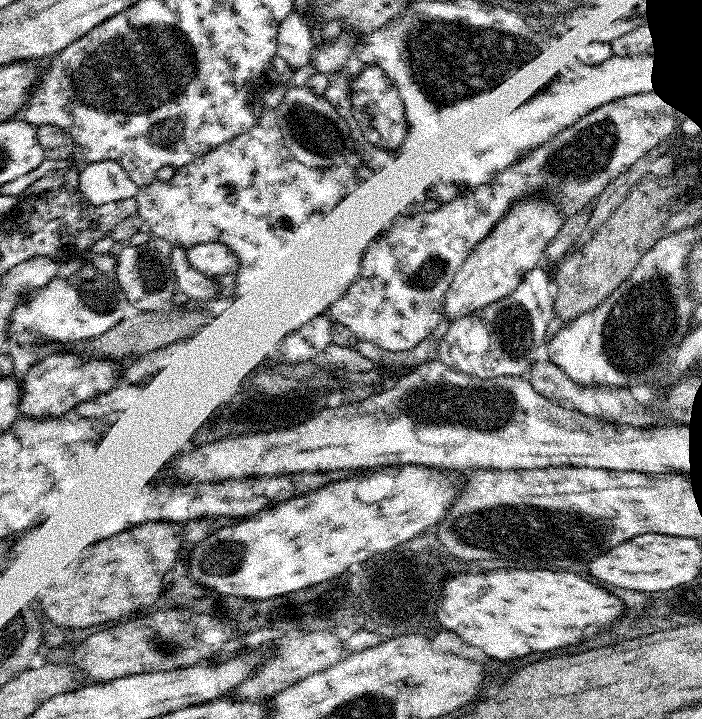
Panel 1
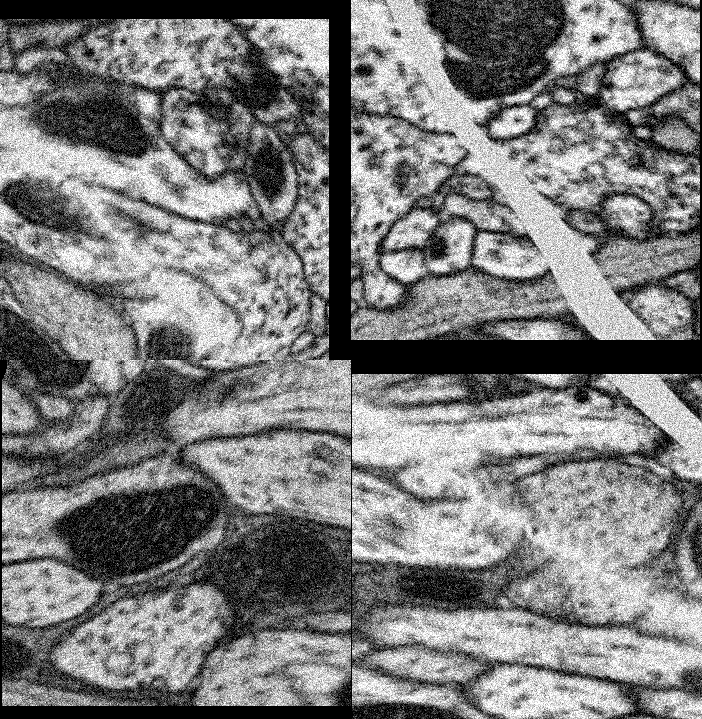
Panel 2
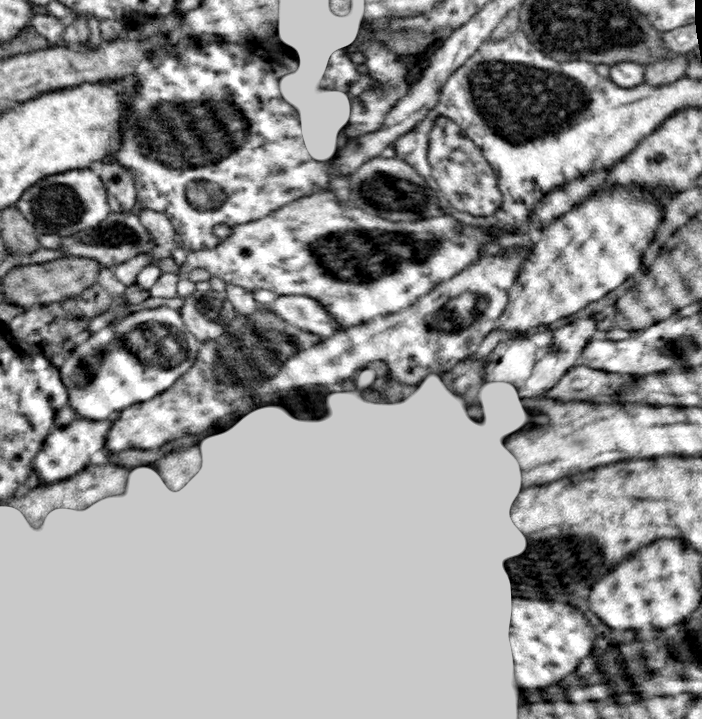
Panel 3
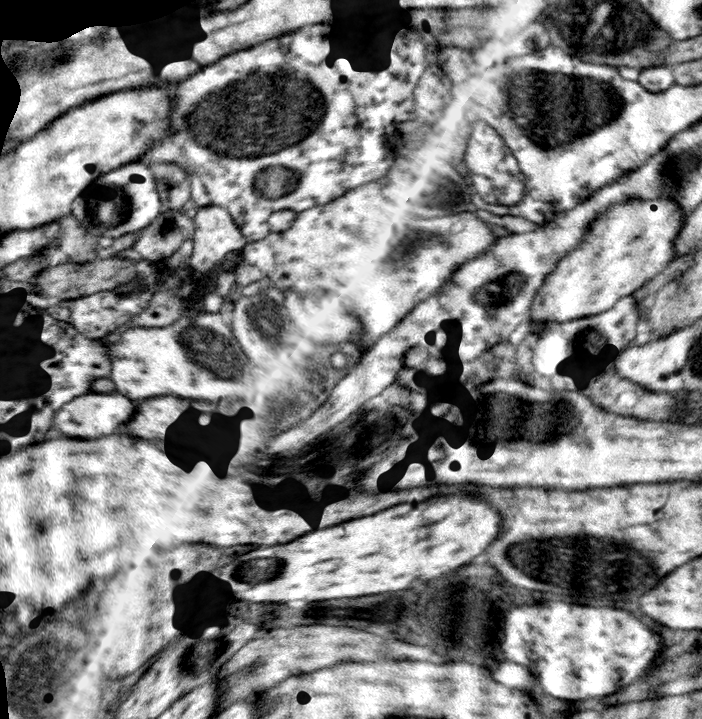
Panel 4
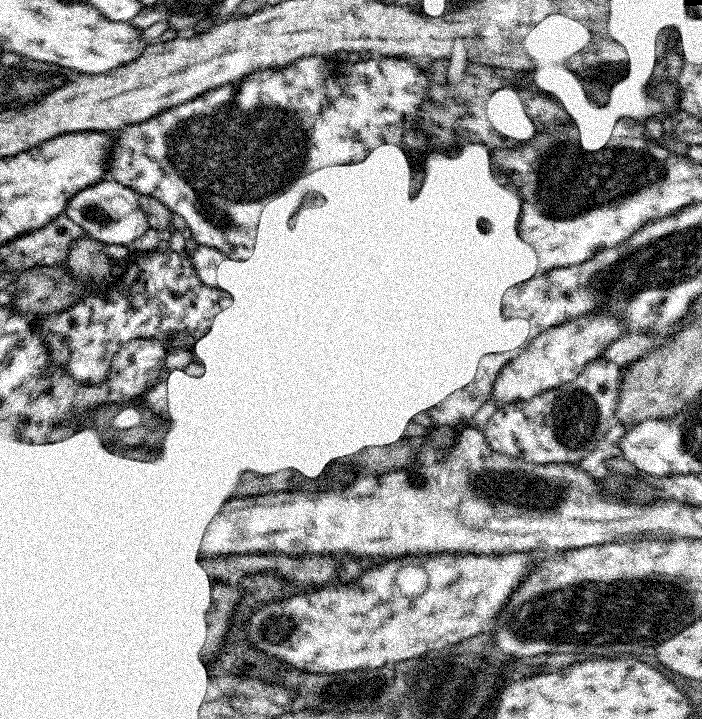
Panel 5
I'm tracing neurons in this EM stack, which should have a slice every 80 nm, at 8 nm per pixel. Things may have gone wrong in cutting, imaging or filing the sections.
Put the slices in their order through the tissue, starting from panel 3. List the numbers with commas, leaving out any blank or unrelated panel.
3, 4, 1, 5, 2

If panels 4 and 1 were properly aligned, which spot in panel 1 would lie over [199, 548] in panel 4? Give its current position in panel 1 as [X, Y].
[154, 530]

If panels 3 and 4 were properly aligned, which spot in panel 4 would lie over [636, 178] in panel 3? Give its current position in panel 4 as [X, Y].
[672, 173]

